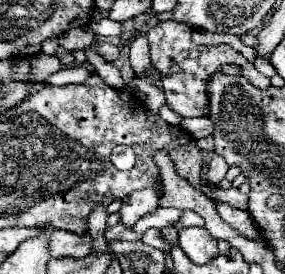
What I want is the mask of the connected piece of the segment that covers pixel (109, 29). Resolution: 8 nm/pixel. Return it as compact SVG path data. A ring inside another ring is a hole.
M102 18L98 24L90 24L90 28L102 36L108 36L108 38L120 38L124 32L122 24L110 24L108 18Z

